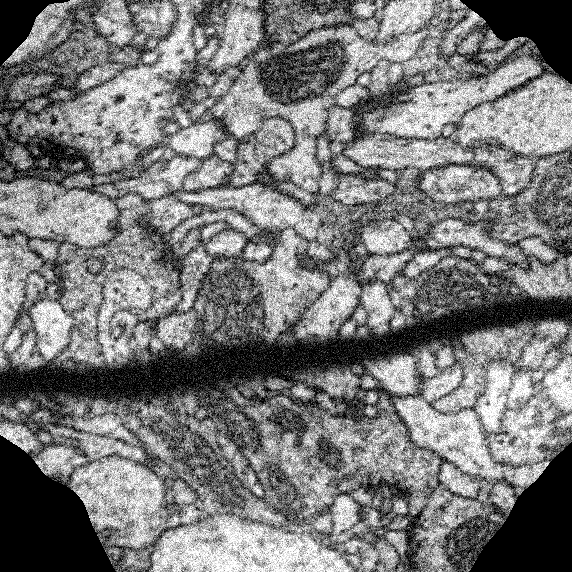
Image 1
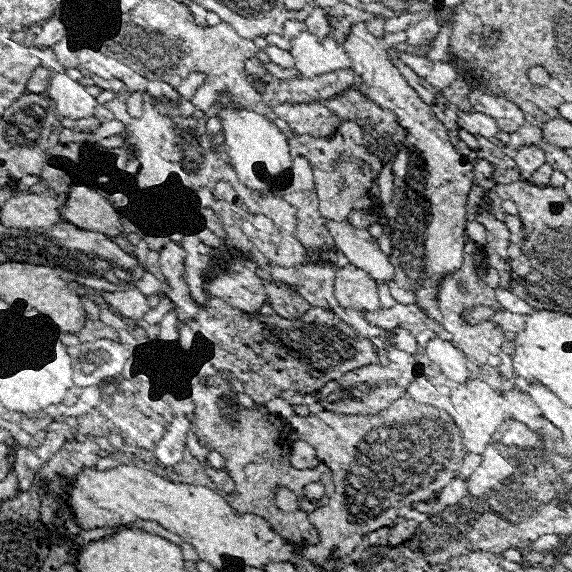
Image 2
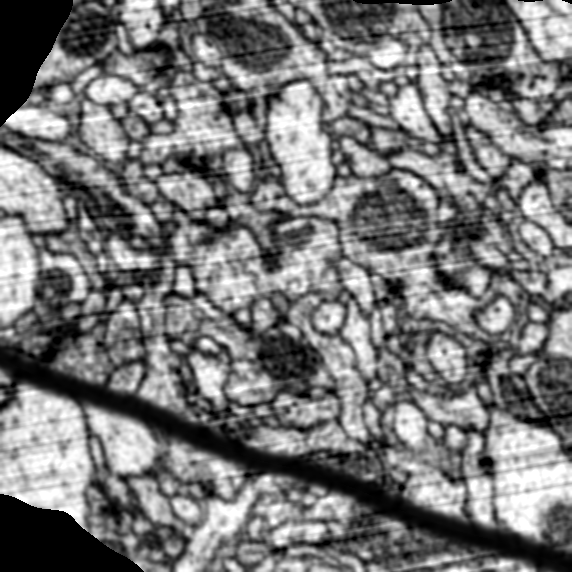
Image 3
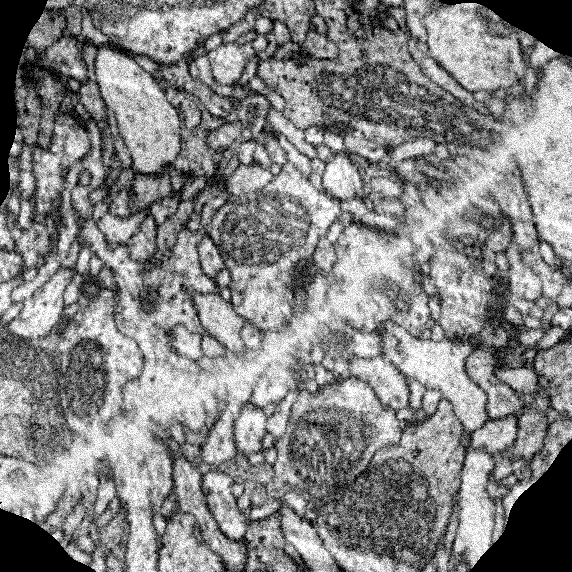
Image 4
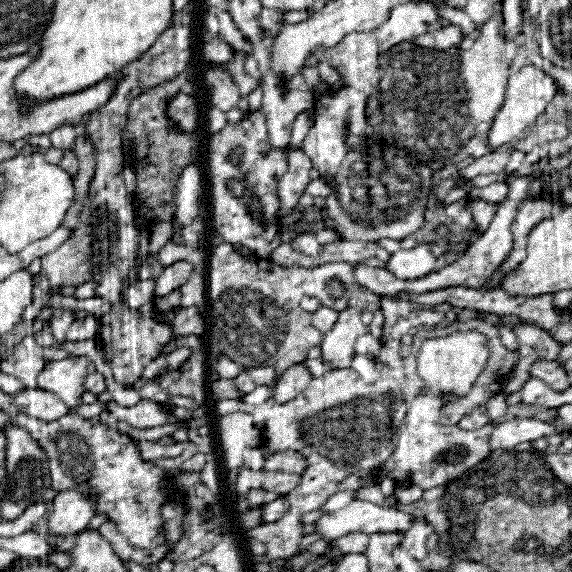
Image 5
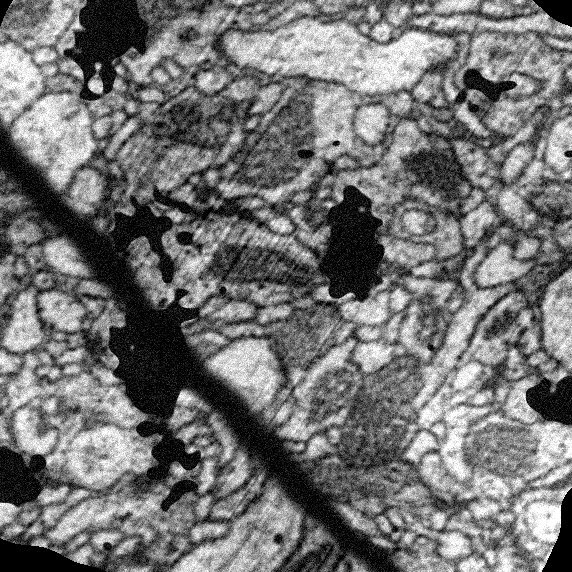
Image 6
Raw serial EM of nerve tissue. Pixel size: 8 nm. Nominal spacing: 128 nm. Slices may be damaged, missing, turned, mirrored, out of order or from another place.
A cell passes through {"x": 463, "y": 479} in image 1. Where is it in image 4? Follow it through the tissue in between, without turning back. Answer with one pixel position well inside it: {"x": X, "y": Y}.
{"x": 523, "y": 379}

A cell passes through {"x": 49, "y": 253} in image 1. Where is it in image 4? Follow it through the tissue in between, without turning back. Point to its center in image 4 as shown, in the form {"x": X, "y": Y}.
{"x": 150, "y": 64}

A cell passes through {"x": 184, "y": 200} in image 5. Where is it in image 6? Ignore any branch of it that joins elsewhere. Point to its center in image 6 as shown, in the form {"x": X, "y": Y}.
{"x": 211, "y": 81}

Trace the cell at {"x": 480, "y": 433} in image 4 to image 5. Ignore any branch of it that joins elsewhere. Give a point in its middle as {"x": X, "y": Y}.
{"x": 297, "y": 0}

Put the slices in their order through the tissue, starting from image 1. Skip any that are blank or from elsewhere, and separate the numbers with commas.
1, 4, 5, 3, 2, 6

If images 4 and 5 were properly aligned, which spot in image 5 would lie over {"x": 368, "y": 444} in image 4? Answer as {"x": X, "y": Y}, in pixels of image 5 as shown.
{"x": 360, "y": 158}

